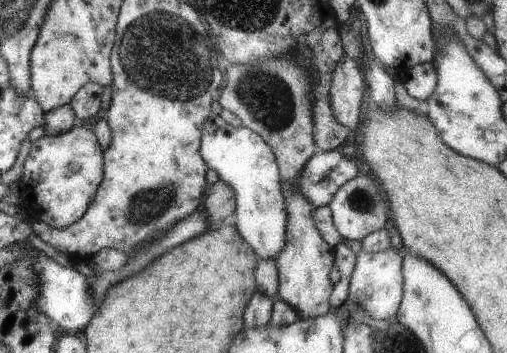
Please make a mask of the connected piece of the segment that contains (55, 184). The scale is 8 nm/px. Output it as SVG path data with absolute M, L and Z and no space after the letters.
M74 126L68 132L58 136L43 135L38 140L30 142L30 148L24 159L22 172L18 179L20 198L18 204L32 221L43 222L44 226L49 228L67 227L86 212L88 202L92 200L92 196L96 194L96 188L102 182L102 173L103 150L100 148L100 144L98 144L98 139L90 130Z

